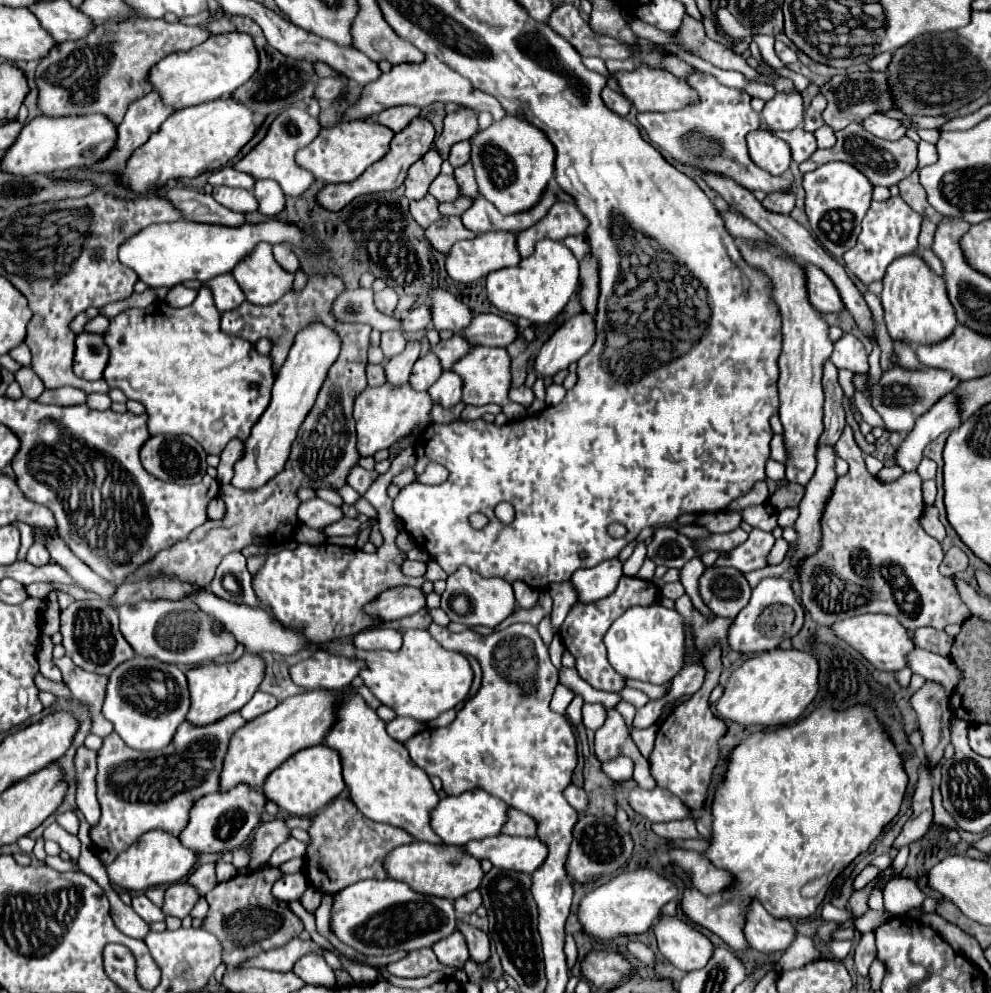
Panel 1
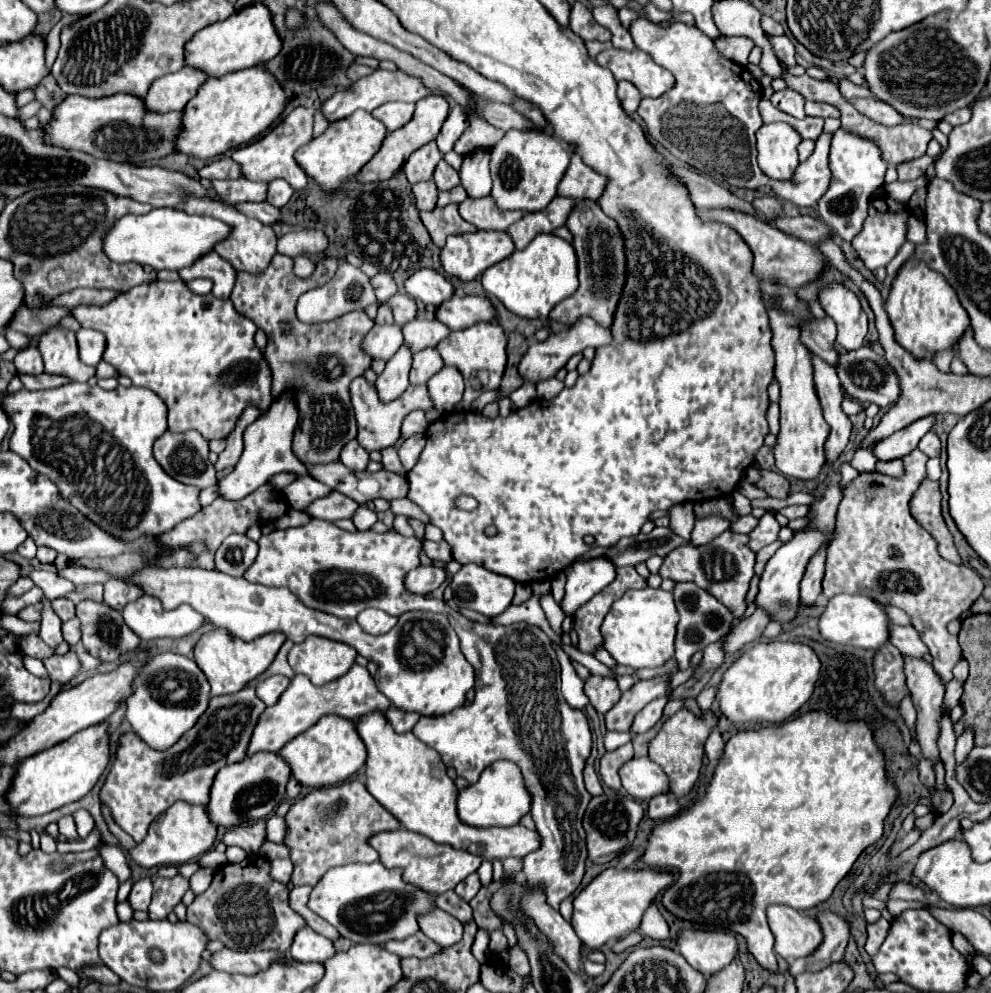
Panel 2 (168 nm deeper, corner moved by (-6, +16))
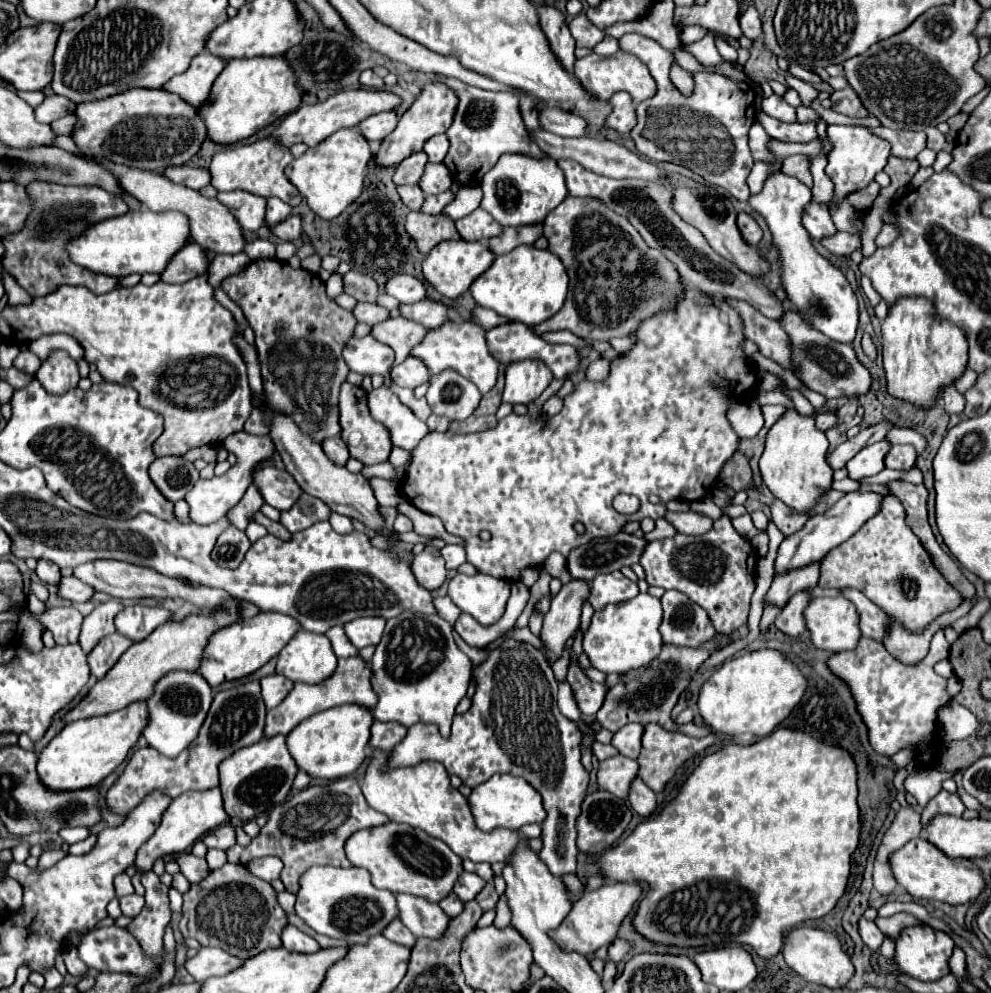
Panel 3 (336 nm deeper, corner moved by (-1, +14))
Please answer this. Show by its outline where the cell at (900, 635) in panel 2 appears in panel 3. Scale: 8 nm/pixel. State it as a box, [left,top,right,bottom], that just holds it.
[841,588,889,642]

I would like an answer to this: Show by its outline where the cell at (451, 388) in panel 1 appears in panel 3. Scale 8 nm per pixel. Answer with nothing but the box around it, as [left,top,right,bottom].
[425,370,481,420]

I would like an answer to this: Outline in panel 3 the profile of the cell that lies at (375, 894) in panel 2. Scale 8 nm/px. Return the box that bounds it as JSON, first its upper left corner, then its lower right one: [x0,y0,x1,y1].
[295,866,397,946]

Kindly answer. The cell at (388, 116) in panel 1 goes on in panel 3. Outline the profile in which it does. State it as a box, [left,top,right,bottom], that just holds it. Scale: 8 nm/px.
[359,110,397,144]

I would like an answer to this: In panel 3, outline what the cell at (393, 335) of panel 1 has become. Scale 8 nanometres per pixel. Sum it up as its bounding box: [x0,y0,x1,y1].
[343,338,395,376]

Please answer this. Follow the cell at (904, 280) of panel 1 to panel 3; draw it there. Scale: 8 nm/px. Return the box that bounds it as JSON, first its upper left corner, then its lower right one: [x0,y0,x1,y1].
[883,298,967,410]

